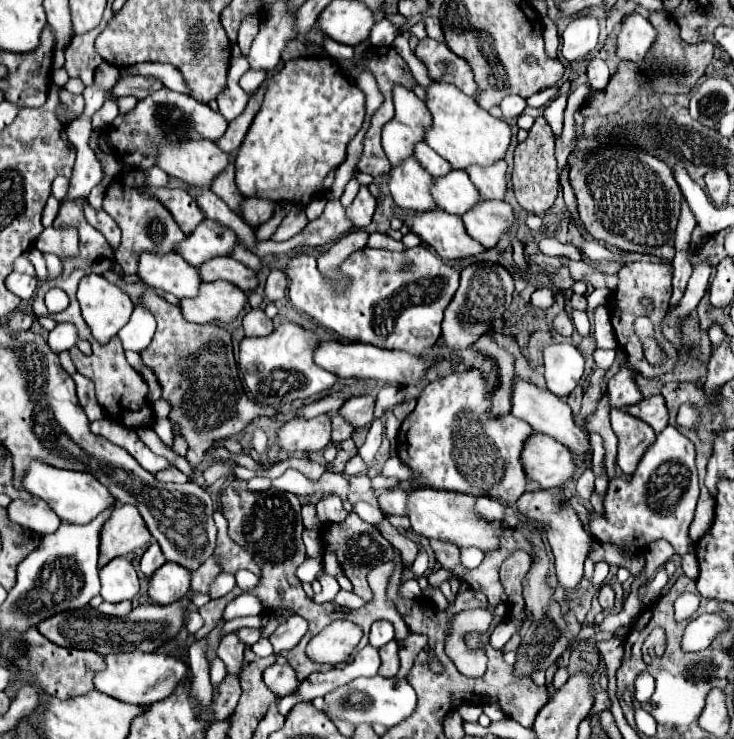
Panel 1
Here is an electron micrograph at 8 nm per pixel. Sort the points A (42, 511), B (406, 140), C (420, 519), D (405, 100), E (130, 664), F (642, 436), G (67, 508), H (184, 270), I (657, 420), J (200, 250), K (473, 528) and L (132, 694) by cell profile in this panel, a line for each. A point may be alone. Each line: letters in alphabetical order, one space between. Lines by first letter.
A
B D
C K
E L
F
G
H
I
J

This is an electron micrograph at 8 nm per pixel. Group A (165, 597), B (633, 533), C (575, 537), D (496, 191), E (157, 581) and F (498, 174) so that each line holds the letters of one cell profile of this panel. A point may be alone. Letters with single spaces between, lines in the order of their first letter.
A E
B
C
D F

